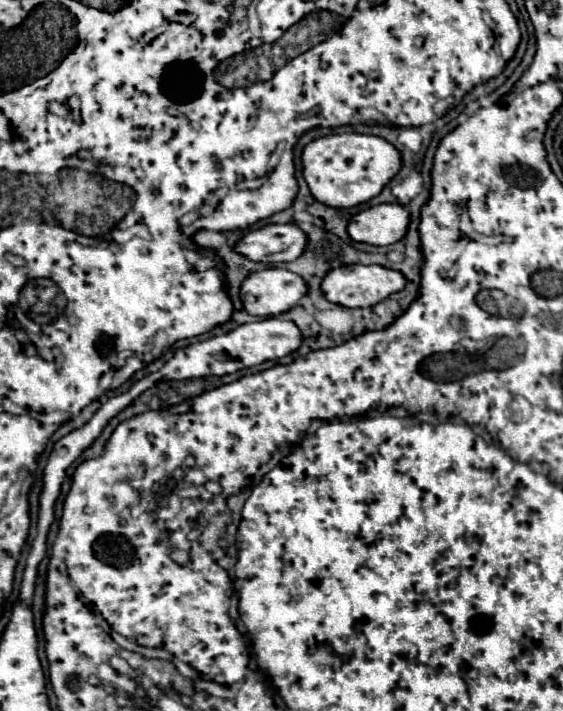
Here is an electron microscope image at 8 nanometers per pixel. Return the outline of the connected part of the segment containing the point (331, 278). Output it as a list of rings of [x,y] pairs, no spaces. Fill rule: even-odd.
[[[343,265],[337,269],[331,269],[323,279],[323,293],[331,303],[355,309],[355,307],[373,307],[379,301],[387,299],[389,295],[403,291],[407,279],[401,271],[387,269],[383,265]]]

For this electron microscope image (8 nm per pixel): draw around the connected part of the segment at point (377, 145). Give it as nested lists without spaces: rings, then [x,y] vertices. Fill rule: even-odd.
[[[343,133],[311,141],[303,151],[303,175],[311,195],[337,209],[349,209],[377,197],[401,171],[401,153],[383,137]]]

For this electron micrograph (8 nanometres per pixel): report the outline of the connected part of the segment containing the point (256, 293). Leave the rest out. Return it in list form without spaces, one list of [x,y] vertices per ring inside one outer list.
[[[269,267],[249,275],[243,281],[241,295],[247,313],[273,317],[293,309],[307,295],[307,283],[297,273]]]

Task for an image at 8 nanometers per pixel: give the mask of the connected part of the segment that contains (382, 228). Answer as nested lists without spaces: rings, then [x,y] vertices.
[[[383,203],[357,213],[347,231],[353,241],[369,245],[391,245],[405,237],[409,211],[399,203]]]

